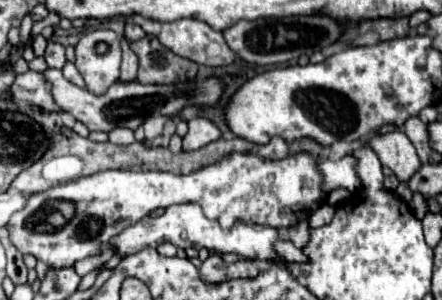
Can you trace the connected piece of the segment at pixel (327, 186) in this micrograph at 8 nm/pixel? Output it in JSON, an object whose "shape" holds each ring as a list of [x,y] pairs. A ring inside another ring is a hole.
{"shape":[[[346,155],[338,161],[320,161],[318,171],[322,175],[324,197],[338,187],[348,189],[350,193],[356,193],[362,189],[362,183],[356,175],[356,157],[354,155]]]}

